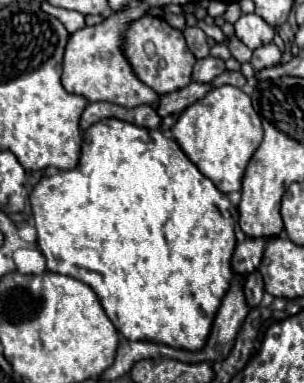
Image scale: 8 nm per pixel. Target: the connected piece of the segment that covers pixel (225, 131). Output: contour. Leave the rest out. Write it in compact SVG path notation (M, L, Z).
M235 86L211 88L201 100L181 112L171 134L201 174L205 174L225 194L241 190L247 162L263 140L260 115L253 110L251 98Z

